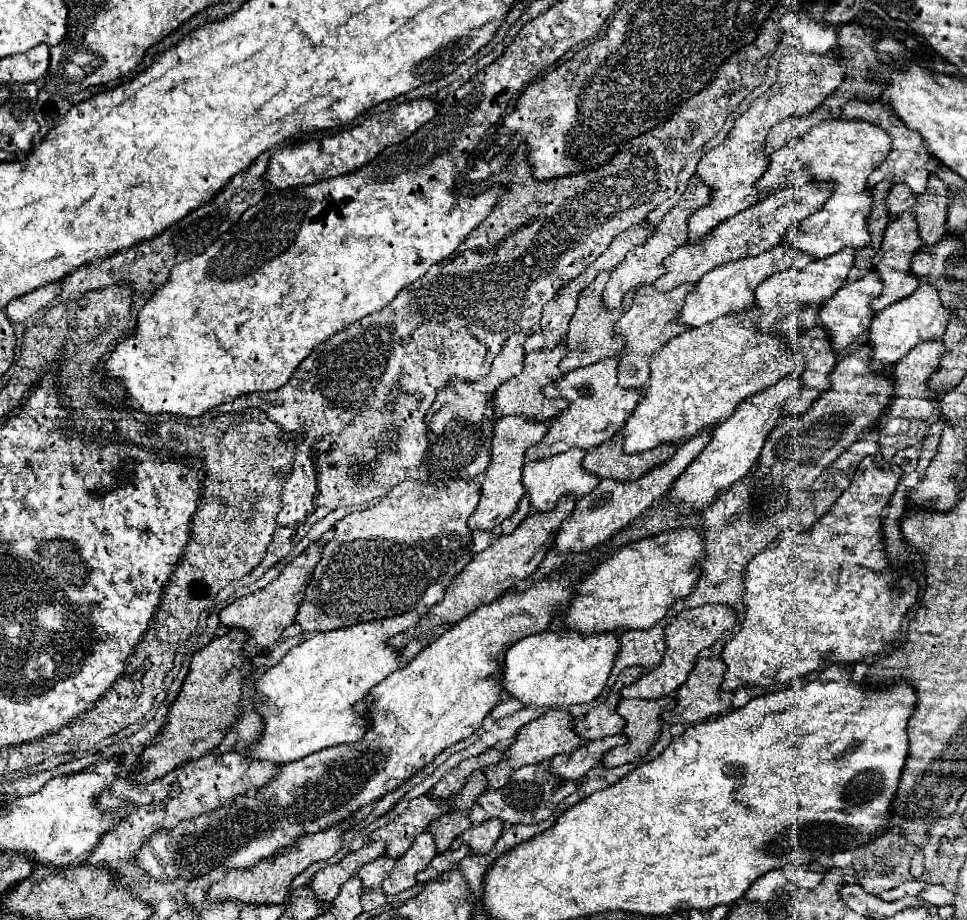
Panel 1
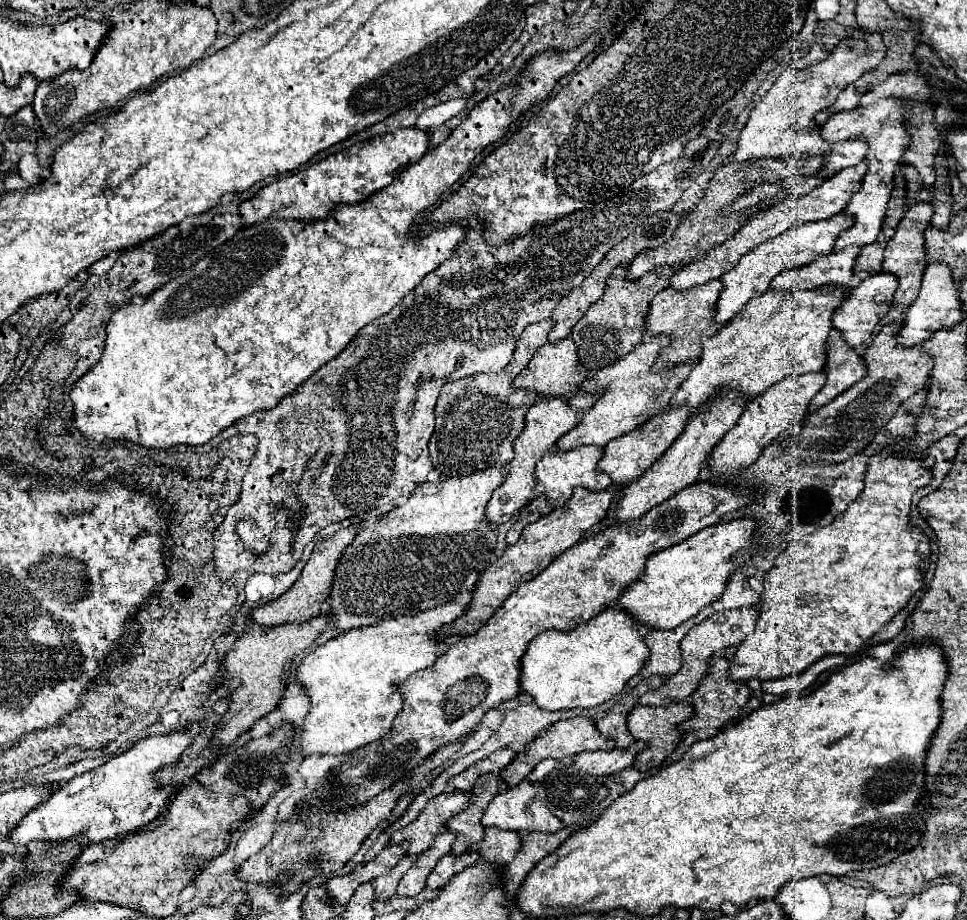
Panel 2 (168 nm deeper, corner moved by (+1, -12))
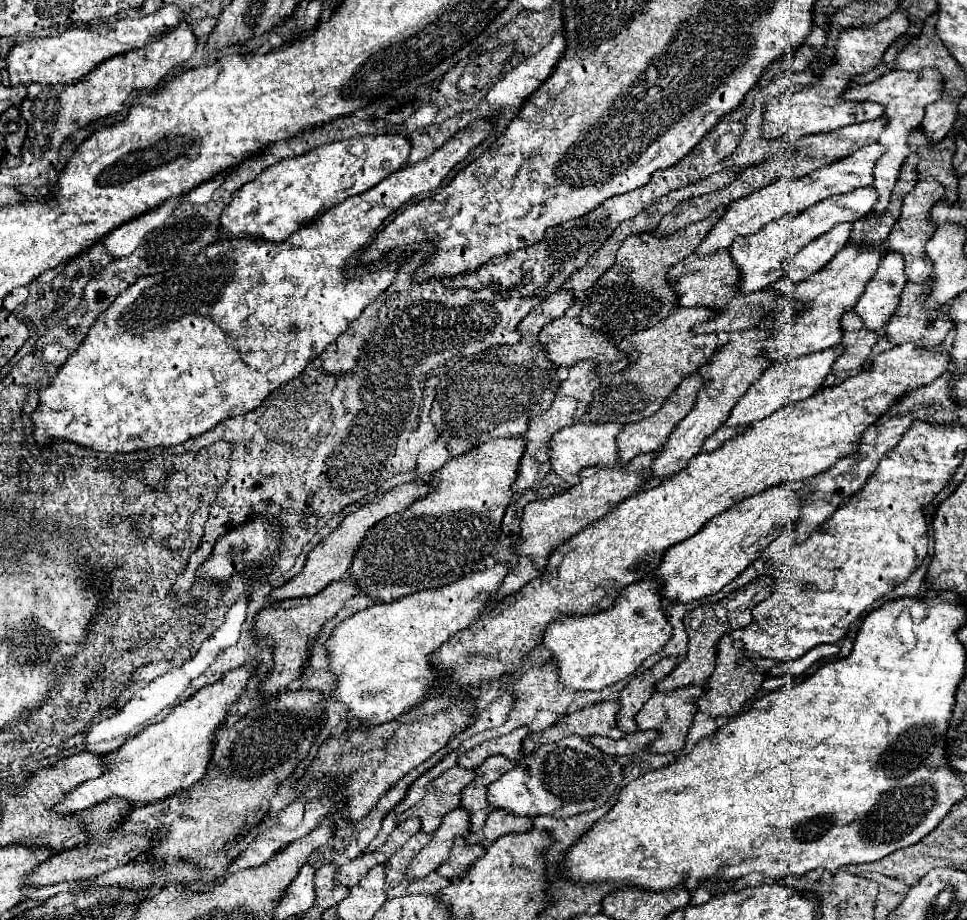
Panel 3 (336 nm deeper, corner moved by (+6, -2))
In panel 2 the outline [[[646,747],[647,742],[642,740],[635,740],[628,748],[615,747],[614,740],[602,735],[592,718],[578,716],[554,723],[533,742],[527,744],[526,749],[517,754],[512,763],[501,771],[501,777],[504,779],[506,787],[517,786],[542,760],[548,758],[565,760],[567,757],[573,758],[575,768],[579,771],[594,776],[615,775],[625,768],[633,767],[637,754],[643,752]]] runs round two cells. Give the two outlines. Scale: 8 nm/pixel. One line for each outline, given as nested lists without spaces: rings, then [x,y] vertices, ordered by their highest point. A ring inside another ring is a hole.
[[[578,716],[572,719],[561,720],[561,722],[556,722],[550,726],[548,730],[536,737],[533,742],[527,744],[526,749],[517,754],[512,763],[501,771],[501,777],[504,779],[506,787],[513,787],[528,777],[534,766],[542,762],[542,760],[547,760],[548,758],[565,760],[567,757],[574,758],[575,755],[581,754],[584,751],[613,749],[615,749],[614,740],[602,735],[592,718]]]
[[[635,740],[628,748],[584,751],[574,756],[573,763],[577,770],[594,776],[615,775],[625,768],[633,767],[637,754],[643,752],[646,747],[647,742]]]

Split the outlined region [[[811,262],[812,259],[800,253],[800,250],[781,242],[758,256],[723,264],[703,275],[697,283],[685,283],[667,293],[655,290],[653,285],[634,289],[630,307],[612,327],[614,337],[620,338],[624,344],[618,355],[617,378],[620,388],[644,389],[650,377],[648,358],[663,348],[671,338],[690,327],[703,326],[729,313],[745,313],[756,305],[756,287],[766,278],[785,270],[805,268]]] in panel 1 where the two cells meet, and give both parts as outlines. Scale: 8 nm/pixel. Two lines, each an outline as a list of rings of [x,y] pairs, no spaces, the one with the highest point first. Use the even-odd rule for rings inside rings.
[[[781,242],[781,244],[776,244],[774,248],[763,252],[763,254],[758,254],[758,256],[750,256],[723,264],[723,266],[703,275],[695,283],[693,289],[688,291],[683,308],[679,314],[676,314],[676,318],[672,319],[672,322],[684,324],[689,328],[699,327],[705,323],[714,322],[714,320],[729,313],[745,313],[746,310],[750,310],[753,305],[756,305],[756,287],[763,283],[766,278],[785,272],[785,270],[805,268],[811,262],[812,259],[800,253],[800,250],[792,249],[791,246]]]
[[[685,283],[667,293],[655,290],[653,285],[634,289],[630,307],[612,327],[614,337],[620,338],[624,344],[622,352],[618,355],[617,378],[620,388],[624,390],[644,389],[648,385],[650,377],[648,358],[655,354],[655,351],[663,348],[671,338],[679,336],[683,331],[689,329],[684,324],[672,322],[672,319],[679,314],[688,291],[692,290],[694,286],[695,283]]]

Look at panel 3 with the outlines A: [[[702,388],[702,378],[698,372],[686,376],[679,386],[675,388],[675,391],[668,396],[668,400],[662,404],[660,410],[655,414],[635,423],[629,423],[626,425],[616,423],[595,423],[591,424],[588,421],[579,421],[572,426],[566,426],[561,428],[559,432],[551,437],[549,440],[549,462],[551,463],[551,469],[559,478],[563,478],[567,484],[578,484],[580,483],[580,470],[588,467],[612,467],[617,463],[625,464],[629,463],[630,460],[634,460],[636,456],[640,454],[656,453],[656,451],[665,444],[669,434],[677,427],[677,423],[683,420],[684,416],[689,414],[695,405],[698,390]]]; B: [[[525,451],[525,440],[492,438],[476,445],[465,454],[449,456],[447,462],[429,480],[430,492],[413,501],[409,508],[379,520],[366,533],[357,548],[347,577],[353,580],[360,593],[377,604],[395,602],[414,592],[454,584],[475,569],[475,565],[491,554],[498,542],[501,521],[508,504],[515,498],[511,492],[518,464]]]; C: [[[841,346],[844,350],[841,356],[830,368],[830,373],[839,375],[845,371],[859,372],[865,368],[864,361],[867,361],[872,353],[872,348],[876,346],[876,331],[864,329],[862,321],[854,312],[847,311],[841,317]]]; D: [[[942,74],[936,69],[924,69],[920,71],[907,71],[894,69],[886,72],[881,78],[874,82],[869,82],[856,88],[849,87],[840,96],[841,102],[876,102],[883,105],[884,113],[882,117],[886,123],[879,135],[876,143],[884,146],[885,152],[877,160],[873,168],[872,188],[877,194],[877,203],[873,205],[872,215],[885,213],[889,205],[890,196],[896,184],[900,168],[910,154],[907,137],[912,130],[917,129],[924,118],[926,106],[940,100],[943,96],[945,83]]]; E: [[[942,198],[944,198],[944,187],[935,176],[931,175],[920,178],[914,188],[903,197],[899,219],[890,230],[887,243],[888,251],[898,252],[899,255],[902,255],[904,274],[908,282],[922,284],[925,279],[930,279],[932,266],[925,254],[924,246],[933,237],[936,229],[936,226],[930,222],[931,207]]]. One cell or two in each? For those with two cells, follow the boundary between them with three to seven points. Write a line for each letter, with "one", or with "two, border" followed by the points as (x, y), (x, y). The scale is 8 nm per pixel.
A: two, border (622, 425), (615, 436), (617, 459), (619, 462)
B: one
C: one
D: one
E: one

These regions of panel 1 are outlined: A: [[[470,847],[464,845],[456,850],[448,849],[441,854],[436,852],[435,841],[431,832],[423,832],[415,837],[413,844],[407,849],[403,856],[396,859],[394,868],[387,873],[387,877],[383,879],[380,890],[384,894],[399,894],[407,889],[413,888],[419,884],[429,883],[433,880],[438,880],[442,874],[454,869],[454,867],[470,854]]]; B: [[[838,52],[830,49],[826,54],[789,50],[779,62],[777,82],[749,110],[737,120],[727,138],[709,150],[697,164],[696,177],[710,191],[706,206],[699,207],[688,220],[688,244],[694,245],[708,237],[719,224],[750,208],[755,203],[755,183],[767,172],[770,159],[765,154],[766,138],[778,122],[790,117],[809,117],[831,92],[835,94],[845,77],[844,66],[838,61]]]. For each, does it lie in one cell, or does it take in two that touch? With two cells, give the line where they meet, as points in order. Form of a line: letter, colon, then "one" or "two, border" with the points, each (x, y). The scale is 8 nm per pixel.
A: two, border (437, 852), (424, 868), (415, 875), (415, 879), (418, 882)
B: one

